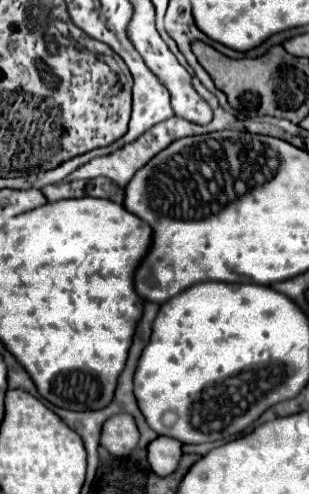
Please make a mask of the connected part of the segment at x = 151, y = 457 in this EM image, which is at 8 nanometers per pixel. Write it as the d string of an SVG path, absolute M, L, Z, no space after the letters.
M158 436L148 444L148 462L158 476L168 476L176 470L182 456L182 442L170 436Z

